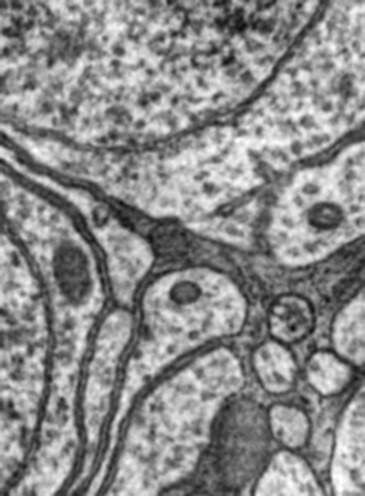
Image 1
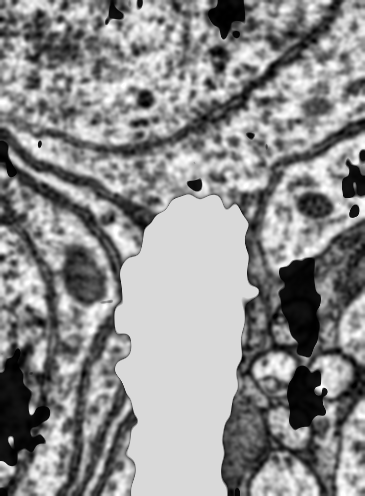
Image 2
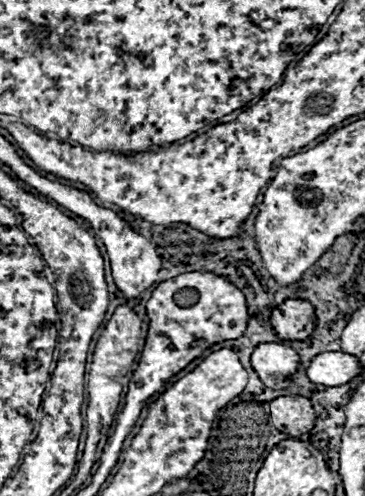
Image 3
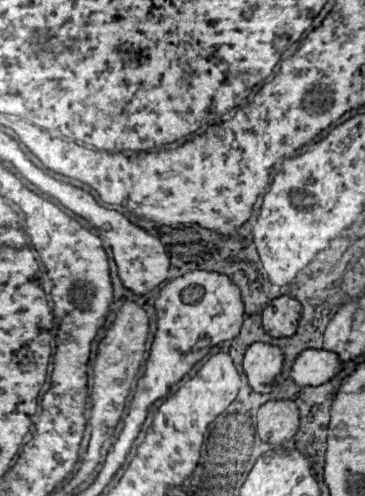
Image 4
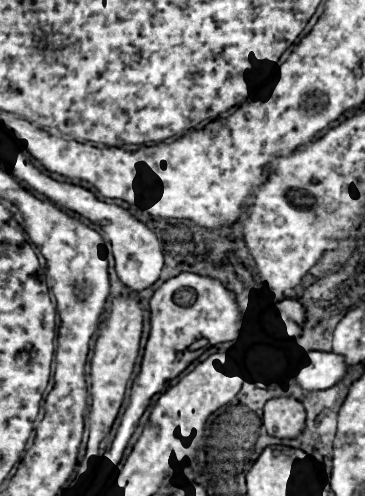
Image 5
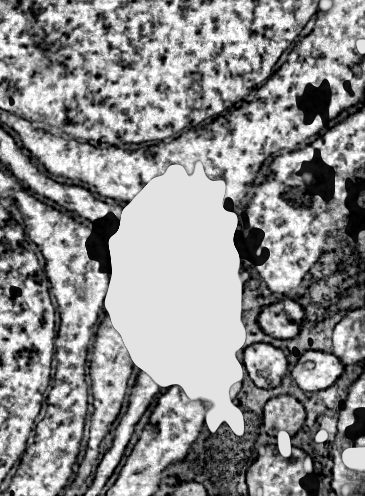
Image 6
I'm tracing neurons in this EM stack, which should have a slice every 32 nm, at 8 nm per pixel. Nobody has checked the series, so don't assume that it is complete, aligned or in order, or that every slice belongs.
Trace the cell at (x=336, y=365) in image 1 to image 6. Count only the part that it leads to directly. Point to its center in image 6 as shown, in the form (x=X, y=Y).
(x=326, y=369)

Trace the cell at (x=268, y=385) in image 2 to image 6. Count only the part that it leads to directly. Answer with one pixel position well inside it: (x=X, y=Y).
(x=266, y=364)

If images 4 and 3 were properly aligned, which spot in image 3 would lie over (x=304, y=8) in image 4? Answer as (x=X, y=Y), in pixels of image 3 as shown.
(x=309, y=21)

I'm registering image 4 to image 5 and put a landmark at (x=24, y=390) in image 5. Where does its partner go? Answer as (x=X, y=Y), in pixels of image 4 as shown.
(x=21, y=387)

